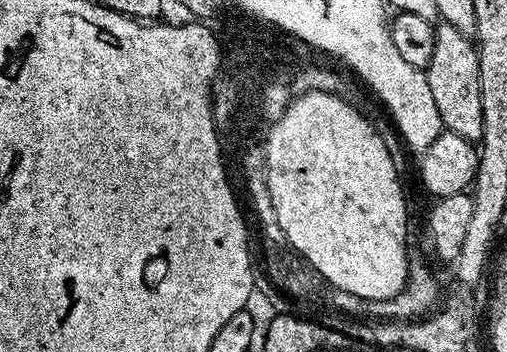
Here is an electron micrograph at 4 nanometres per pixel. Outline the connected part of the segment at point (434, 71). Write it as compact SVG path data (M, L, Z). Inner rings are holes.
M440 22L435 29L433 57L425 70L429 93L433 97L433 105L437 105L444 128L472 141L482 140L479 53L474 42L453 25Z

